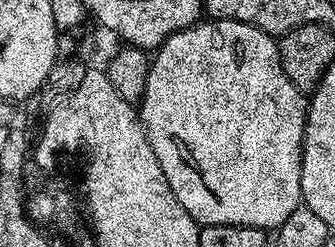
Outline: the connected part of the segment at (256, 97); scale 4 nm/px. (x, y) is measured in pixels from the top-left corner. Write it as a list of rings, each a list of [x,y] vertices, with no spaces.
[[[206,19],[193,25],[191,29],[180,31],[172,35],[153,54],[148,71],[148,83],[142,96],[140,116],[142,124],[146,126],[146,137],[150,141],[152,151],[164,171],[170,184],[170,190],[176,199],[192,215],[199,226],[203,225],[251,225],[257,229],[277,231],[302,205],[302,188],[300,175],[302,174],[302,140],[306,130],[307,98],[298,90],[296,83],[284,75],[284,67],[280,63],[278,42],[269,33],[249,25],[243,21],[233,19]]]

